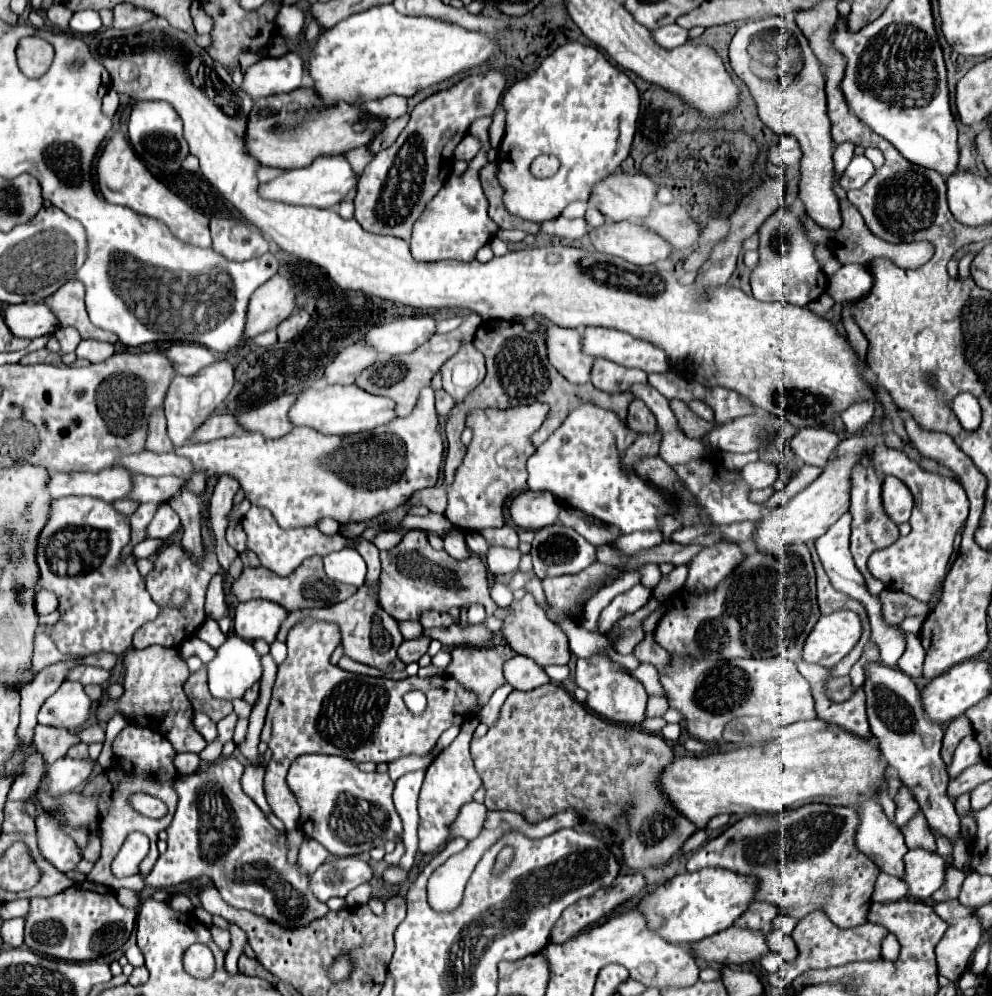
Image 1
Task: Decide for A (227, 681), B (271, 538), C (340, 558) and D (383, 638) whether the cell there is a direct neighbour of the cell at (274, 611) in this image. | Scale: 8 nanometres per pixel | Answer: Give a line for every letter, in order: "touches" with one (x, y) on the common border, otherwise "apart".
A: touches (241, 637)
B: apart
C: apart
D: touches (280, 625)

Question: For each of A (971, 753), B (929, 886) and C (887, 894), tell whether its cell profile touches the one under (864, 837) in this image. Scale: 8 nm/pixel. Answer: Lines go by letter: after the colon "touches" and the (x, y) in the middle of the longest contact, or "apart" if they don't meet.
A: apart
B: touches (904, 864)
C: touches (891, 875)

